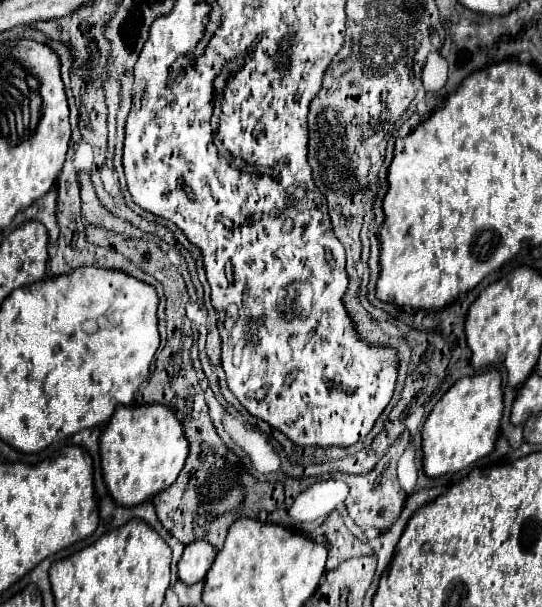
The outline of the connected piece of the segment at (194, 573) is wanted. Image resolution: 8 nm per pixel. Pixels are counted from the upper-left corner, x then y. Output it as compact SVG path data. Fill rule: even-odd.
M193 541L185 547L183 557L179 561L179 579L185 585L193 585L205 579L207 571L213 565L217 551L207 541Z

